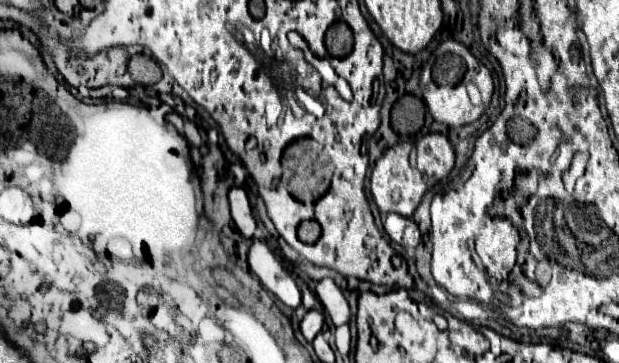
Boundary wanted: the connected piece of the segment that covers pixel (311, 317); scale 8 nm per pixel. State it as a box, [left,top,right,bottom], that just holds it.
[300,309,324,341]

